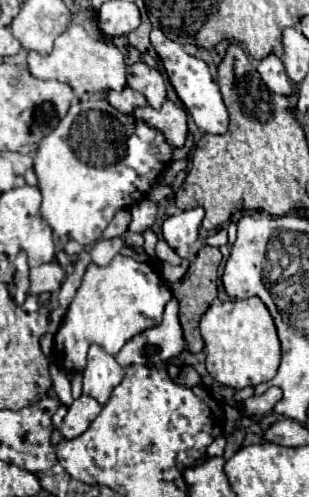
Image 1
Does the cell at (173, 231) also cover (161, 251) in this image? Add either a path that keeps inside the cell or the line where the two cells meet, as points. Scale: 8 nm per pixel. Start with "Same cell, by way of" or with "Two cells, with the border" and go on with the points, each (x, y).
Two cells, with the border (161, 236), (166, 240), (166, 243), (168, 243), (168, 245), (170, 245), (170, 247), (183, 260)

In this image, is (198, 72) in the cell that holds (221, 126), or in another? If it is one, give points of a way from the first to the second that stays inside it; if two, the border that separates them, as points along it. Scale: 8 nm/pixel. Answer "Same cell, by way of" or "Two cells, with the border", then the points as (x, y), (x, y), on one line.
Same cell, by way of (219, 127)

